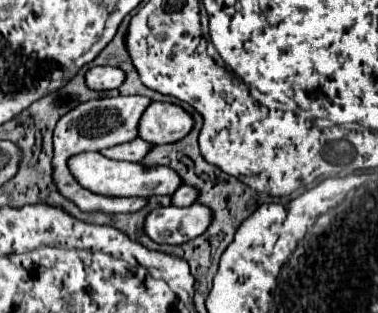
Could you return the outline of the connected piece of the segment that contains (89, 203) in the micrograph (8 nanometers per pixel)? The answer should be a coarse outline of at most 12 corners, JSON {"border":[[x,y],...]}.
{"border":[[102,97],[54,129],[58,191],[82,211],[134,213],[144,197],[82,187],[68,159],[138,137],[148,97]]}

